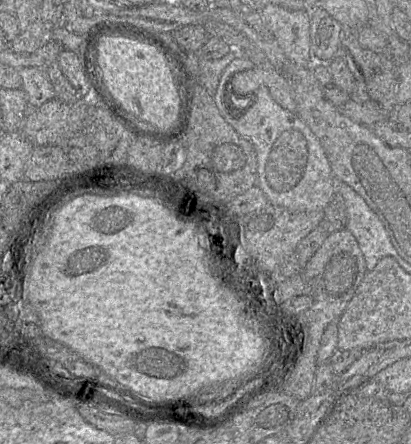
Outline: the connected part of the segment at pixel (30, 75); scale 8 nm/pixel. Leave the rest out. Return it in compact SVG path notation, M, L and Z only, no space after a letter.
M19 68L22 78L22 89L28 96L31 108L38 108L42 104L56 98L55 89L47 76L45 68Z

